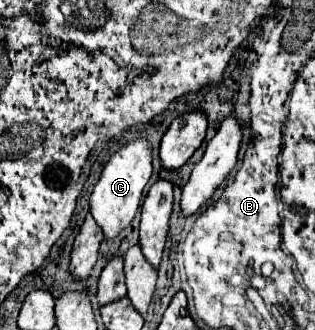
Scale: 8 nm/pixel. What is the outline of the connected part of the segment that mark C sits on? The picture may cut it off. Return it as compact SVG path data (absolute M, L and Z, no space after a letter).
M136 139L136 141L126 143L106 163L90 195L90 213L108 239L116 237L134 219L150 175L152 175L152 145L148 139Z

